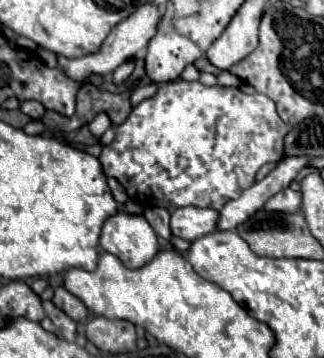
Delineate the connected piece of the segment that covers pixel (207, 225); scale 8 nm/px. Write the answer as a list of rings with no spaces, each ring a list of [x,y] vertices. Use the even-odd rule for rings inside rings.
[[[180,207],[172,213],[172,233],[180,239],[192,241],[216,231],[218,211],[202,207]]]

